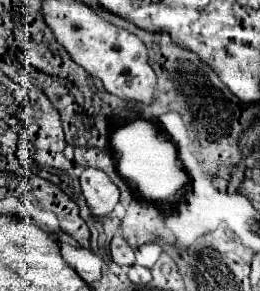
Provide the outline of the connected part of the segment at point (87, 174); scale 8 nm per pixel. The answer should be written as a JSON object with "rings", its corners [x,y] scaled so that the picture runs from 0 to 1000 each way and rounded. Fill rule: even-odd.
{"rings":[[[358,574],[319,581],[304,629],[312,629],[312,663],[358,746],[419,739],[435,711],[458,698],[458,649],[381,581]]]}

